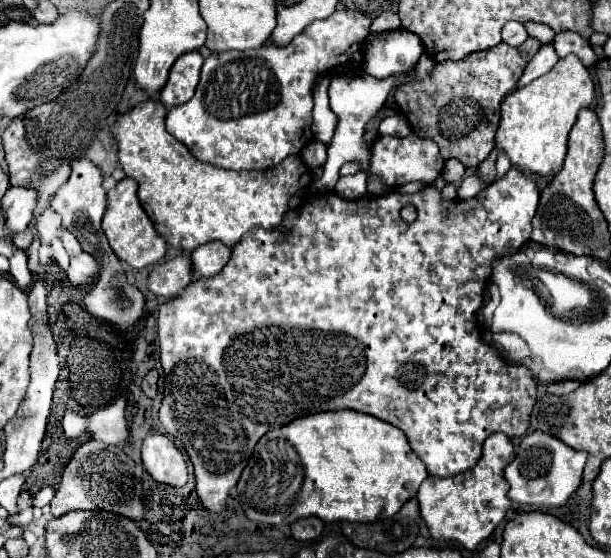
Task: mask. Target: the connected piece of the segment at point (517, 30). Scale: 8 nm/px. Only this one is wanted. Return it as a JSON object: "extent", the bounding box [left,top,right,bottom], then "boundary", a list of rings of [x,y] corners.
{"extent":[502,22,528,46],"boundary":[[[508,22],[502,28],[502,42],[508,46],[520,46],[528,38],[526,28],[520,22]]]}

